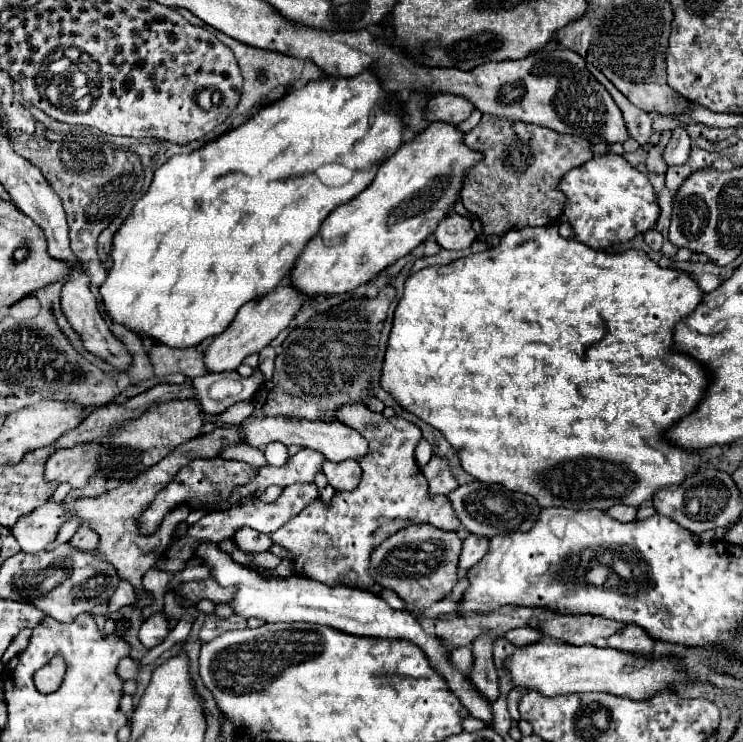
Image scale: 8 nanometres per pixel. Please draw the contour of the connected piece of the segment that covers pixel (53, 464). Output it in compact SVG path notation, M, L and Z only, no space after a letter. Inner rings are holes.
M97 441L79 443L77 447L57 449L45 467L45 479L57 483L69 483L73 489L87 487L91 475L101 461L101 445Z

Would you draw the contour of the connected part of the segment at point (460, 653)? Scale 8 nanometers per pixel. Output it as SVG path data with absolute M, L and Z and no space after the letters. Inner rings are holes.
M457 647L451 651L453 651L453 663L457 663L457 667L461 667L461 671L465 671L465 677L469 679L473 667L473 651L469 647Z

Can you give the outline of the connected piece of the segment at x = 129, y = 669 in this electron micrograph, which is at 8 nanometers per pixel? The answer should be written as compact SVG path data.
M125 657L119 661L119 667L117 667L117 673L121 679L135 679L139 675L139 669L141 669L141 663L131 659L131 657Z

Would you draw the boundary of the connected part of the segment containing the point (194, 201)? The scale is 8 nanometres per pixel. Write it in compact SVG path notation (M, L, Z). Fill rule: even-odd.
M369 69L369 71L365 71L365 75L357 75L353 79L335 79L333 75L323 75L323 79L309 81L305 87L293 89L293 91L285 93L281 99L261 105L243 125L235 127L233 131L223 133L217 141L211 141L209 145L203 145L201 149L191 151L189 155L169 157L167 163L163 163L155 171L151 187L137 201L137 205L133 207L133 213L125 219L121 229L115 233L113 255L111 255L113 267L109 269L109 279L101 285L101 291L99 291L103 297L103 303L105 303L105 311L109 311L109 317L115 323L123 323L125 327L129 327L135 333L145 333L151 339L155 339L159 343L167 343L169 347L177 347L177 349L199 345L205 339L225 331L227 325L235 319L241 305L273 291L281 281L285 281L285 277L291 273L297 257L303 253L307 243L319 233L321 223L327 219L327 215L335 207L351 201L357 193L361 193L371 183L377 167L401 147L407 125L401 115L401 107L391 105L391 109L387 109L387 105L389 105L389 93L381 91L381 83L377 83L377 75L373 75L373 69ZM329 161L349 167L353 171L351 183L347 183L343 187L323 185L319 181L319 177L315 175L315 167L329 163Z

